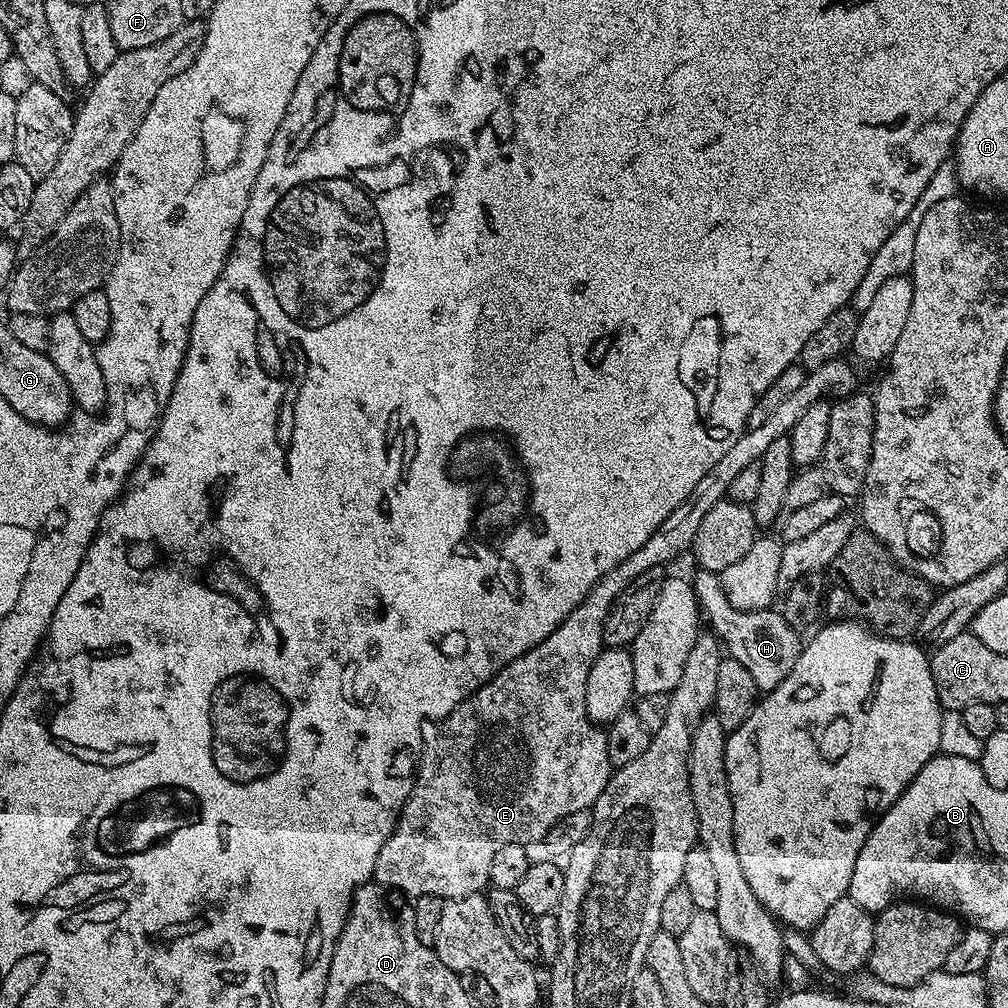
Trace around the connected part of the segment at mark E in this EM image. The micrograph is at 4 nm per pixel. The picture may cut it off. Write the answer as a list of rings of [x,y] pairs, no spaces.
[[[844,358],[828,360],[822,366],[811,369],[808,372],[806,382],[802,382],[802,387],[798,390],[788,393],[786,398],[782,398],[781,404],[774,409],[774,414],[770,414],[770,418],[766,418],[766,422],[762,422],[762,426],[754,426],[745,430],[738,438],[738,442],[734,442],[734,446],[730,446],[730,450],[726,450],[726,454],[722,454],[722,458],[718,458],[718,463],[714,465],[714,470],[710,470],[710,474],[706,474],[706,478],[702,478],[702,482],[698,482],[698,486],[694,486],[694,490],[690,494],[690,498],[686,498],[686,502],[682,502],[682,506],[678,506],[678,510],[674,510],[666,518],[666,522],[662,522],[662,526],[658,526],[658,530],[654,530],[654,534],[650,534],[650,538],[646,538],[646,542],[642,546],[638,546],[638,550],[634,550],[634,554],[630,554],[630,558],[626,558],[618,566],[614,566],[614,570],[610,570],[600,579],[600,581],[588,591],[586,598],[580,603],[575,610],[571,612],[566,619],[554,630],[554,634],[550,634],[550,638],[546,638],[542,642],[538,642],[538,646],[534,646],[526,654],[522,654],[518,658],[514,658],[514,662],[510,662],[497,672],[492,679],[487,680],[481,688],[476,689],[472,695],[465,698],[459,706],[454,709],[448,716],[439,722],[428,722],[424,725],[424,746],[420,749],[420,759],[416,765],[416,781],[410,790],[410,798],[402,806],[398,822],[394,826],[392,836],[386,842],[386,846],[382,846],[382,850],[376,859],[376,871],[374,873],[375,883],[383,884],[385,889],[392,890],[397,888],[400,892],[405,892],[409,898],[418,896],[438,896],[441,900],[457,900],[459,896],[475,896],[483,893],[489,887],[488,875],[490,874],[490,858],[494,858],[494,854],[498,854],[498,850],[502,850],[502,846],[510,846],[511,844],[531,845],[531,840],[540,840],[559,820],[564,820],[567,816],[576,816],[580,811],[591,809],[595,804],[596,799],[602,794],[602,790],[608,784],[608,779],[612,777],[614,766],[608,757],[608,734],[601,725],[594,723],[586,714],[586,678],[590,674],[590,670],[594,666],[594,662],[598,658],[598,654],[605,647],[604,642],[604,623],[608,617],[608,611],[612,609],[612,604],[621,596],[624,591],[632,585],[634,578],[638,578],[642,574],[646,574],[646,570],[651,568],[659,568],[668,566],[671,560],[679,558],[683,552],[687,553],[691,549],[694,542],[694,534],[698,534],[698,526],[702,523],[702,518],[706,518],[706,513],[712,509],[720,500],[727,497],[730,490],[730,482],[734,482],[735,476],[742,470],[746,470],[746,466],[751,464],[759,464],[762,454],[766,454],[766,450],[777,438],[787,436],[791,432],[792,427],[798,422],[798,418],[802,418],[802,414],[806,414],[806,410],[810,410],[810,406],[814,406],[814,402],[825,398],[843,398],[851,396],[857,391],[856,372],[850,365],[844,361]]]

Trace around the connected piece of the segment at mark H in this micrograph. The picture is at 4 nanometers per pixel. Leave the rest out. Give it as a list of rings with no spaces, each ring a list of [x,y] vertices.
[[[697,571],[697,576],[691,577],[692,589],[696,591],[696,600],[701,606],[703,615],[712,625],[711,631],[717,640],[722,642],[722,648],[731,659],[742,662],[754,678],[757,689],[767,694],[775,690],[794,670],[794,662],[798,662],[802,640],[801,633],[792,628],[786,622],[783,614],[776,610],[765,610],[763,612],[743,612],[730,602],[724,593],[724,587],[720,584],[717,573]]]

